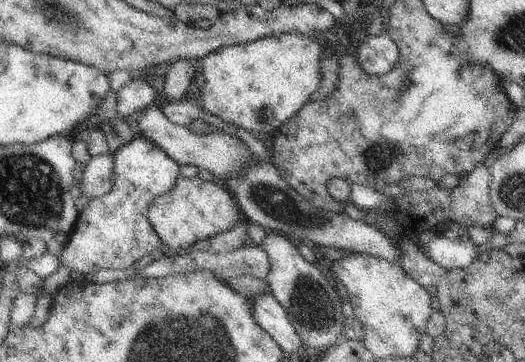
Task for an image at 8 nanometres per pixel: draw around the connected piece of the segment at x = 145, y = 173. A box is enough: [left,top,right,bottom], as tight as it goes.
[62,134,180,274]

